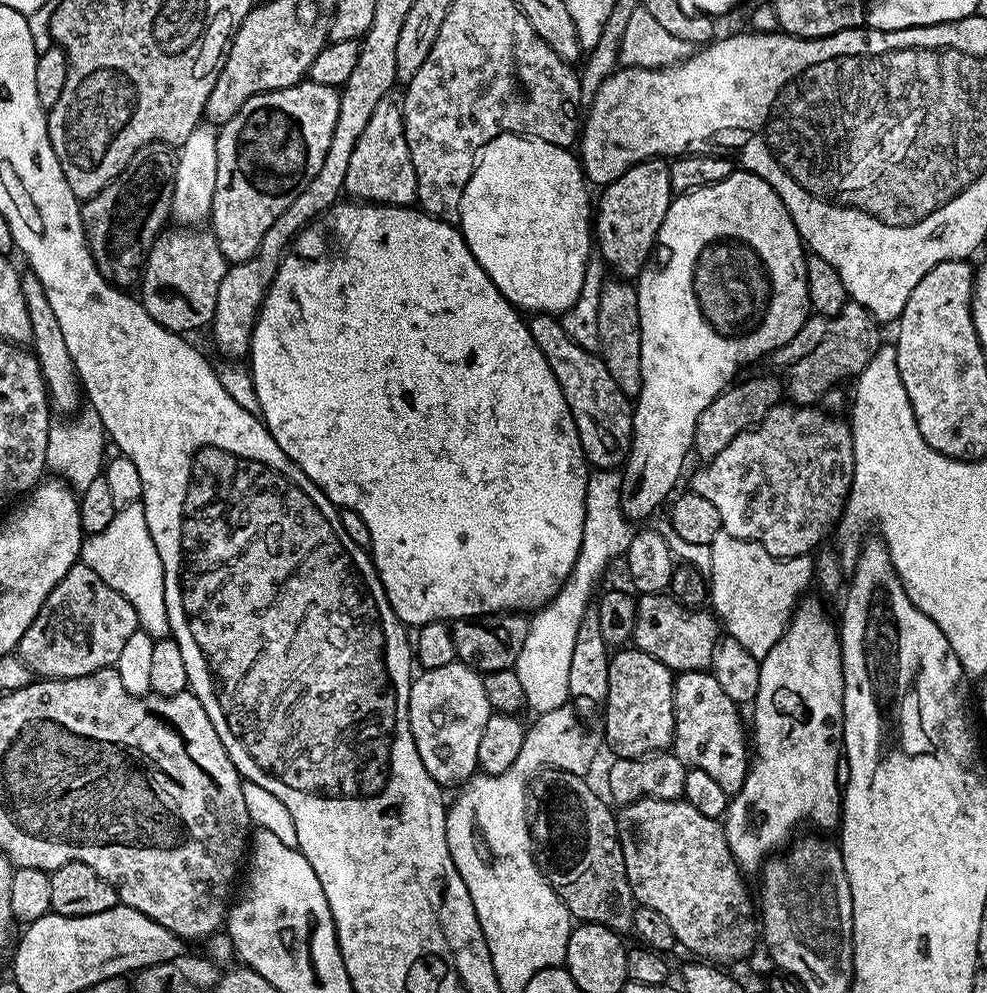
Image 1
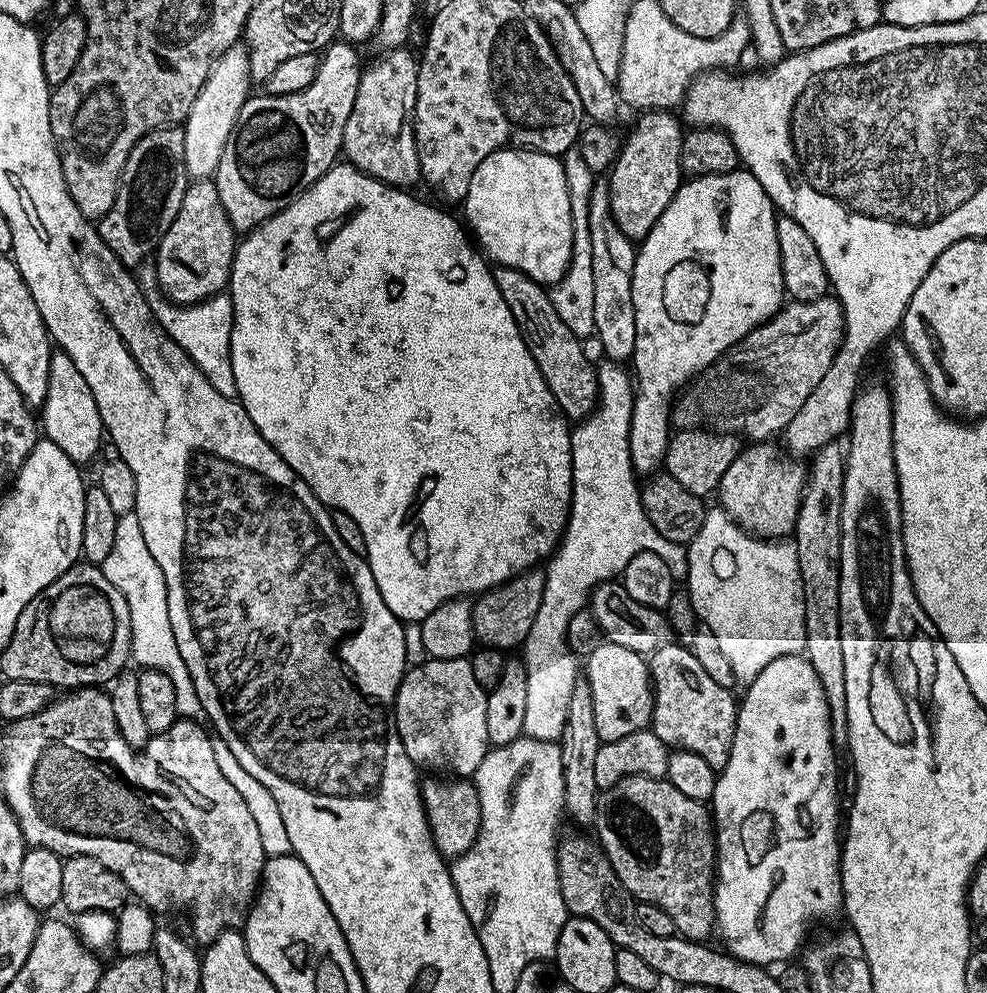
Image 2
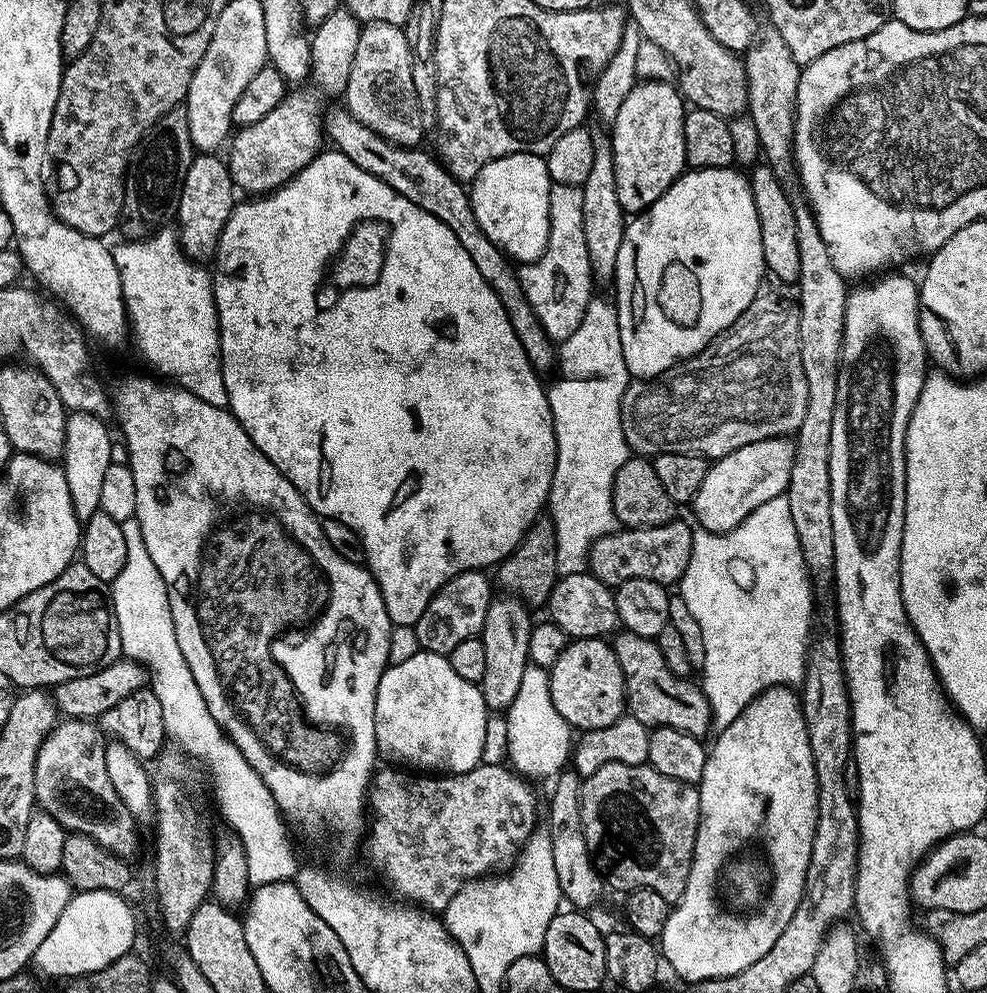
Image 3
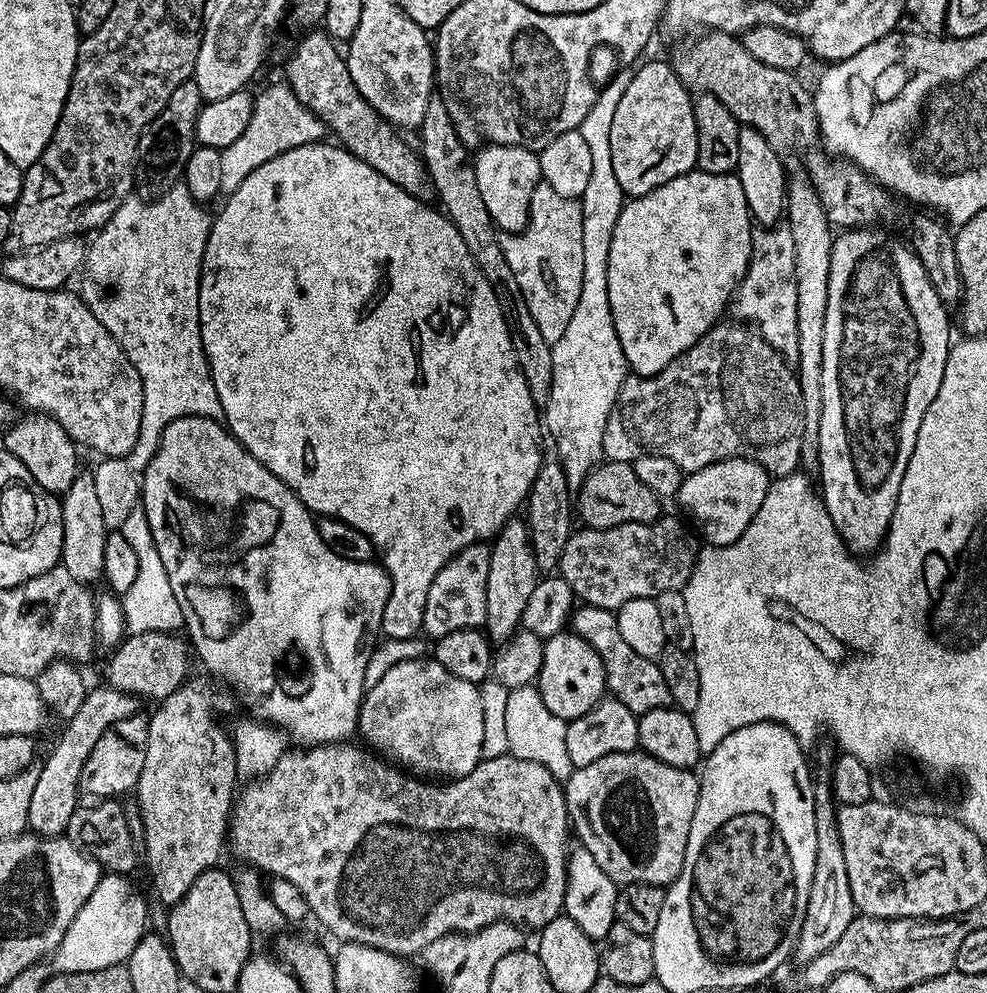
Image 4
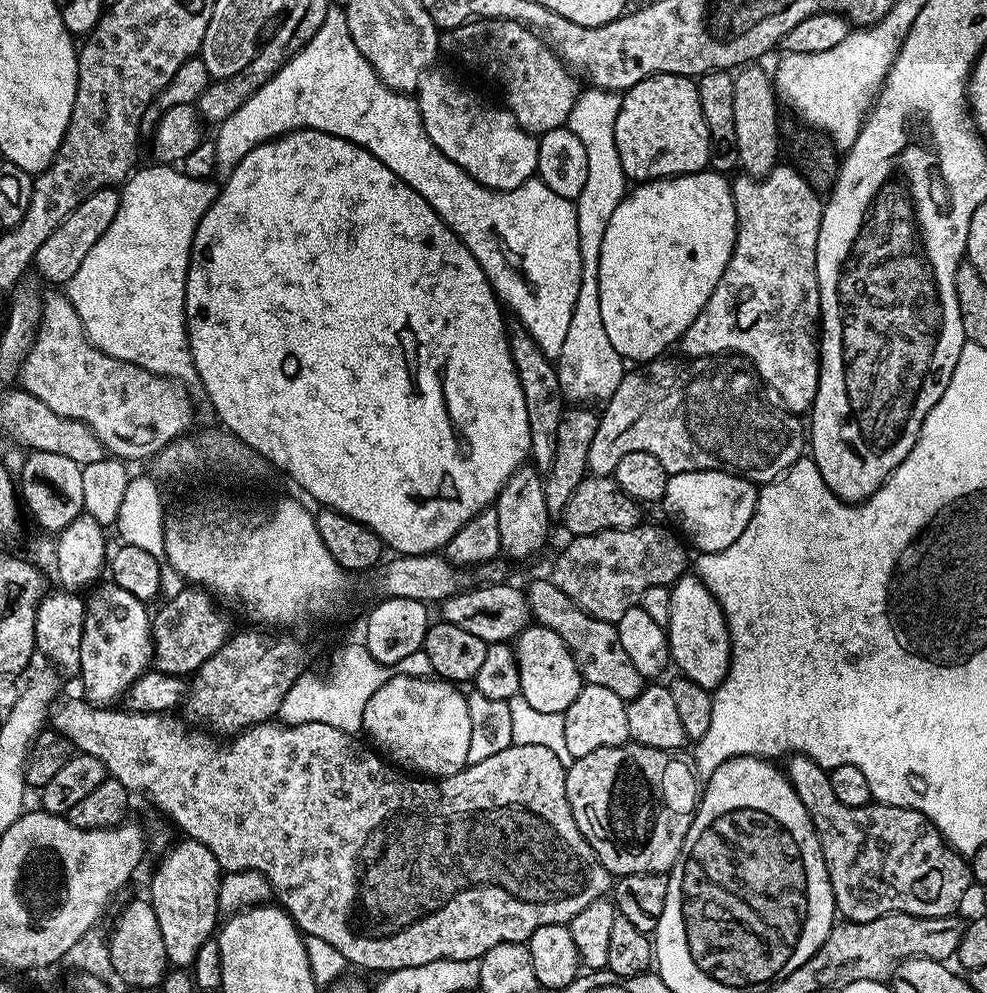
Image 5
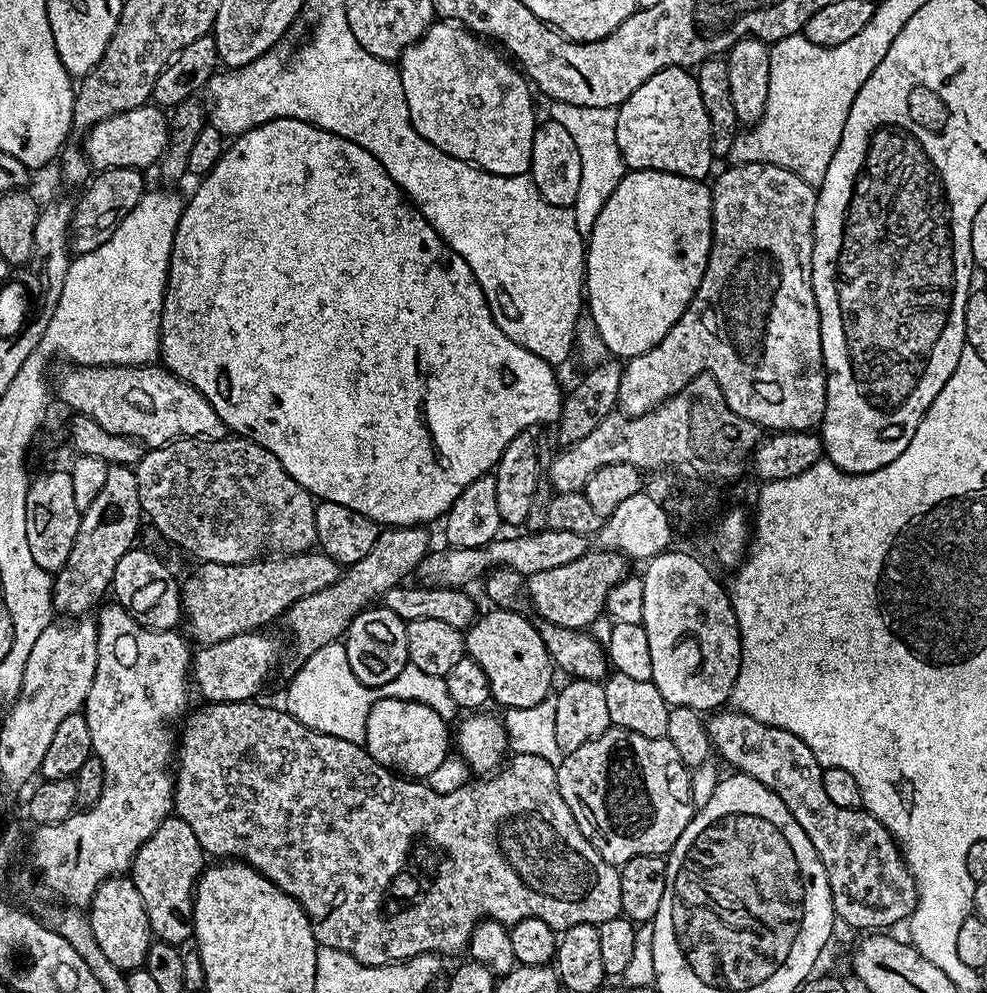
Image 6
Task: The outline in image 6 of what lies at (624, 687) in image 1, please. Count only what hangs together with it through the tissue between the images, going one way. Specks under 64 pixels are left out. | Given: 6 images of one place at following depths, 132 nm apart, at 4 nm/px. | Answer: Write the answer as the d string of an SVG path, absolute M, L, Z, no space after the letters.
M491 610L479 617L476 623L466 632L466 652L475 663L485 671L489 680L491 699L500 704L505 704L508 710L525 708L526 706L538 706L538 702L549 699L552 688L552 672L554 665L546 646L542 642L540 632L535 623L516 610Z

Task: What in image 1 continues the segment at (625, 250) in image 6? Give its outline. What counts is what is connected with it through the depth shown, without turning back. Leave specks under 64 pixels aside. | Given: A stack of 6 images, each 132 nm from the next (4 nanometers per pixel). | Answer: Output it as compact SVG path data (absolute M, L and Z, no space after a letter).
M734 170L730 178L714 186L706 186L702 190L694 190L686 193L685 196L676 196L673 199L671 206L666 210L666 218L662 218L662 226L656 235L656 247L652 249L652 254L635 281L635 286L642 334L642 350L640 351L642 386L640 395L635 397L632 409L632 445L620 472L620 505L622 514L629 522L646 519L664 499L667 501L677 491L676 479L684 468L684 459L692 452L692 439L694 430L698 426L698 414L702 414L702 410L706 410L706 406L710 406L710 402L714 402L714 398L718 398L718 394L737 379L736 371L751 360L760 360L763 356L764 359L771 357L773 352L780 349L786 342L790 342L790 338L794 338L798 330L802 330L802 326L810 315L806 245L800 239L792 221L792 215L786 210L782 198L778 198L773 188L752 172Z

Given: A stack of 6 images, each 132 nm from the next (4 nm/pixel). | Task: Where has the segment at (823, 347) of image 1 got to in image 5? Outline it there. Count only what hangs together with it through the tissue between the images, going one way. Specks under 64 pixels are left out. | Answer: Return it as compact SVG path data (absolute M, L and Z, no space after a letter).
M721 354L718 356L697 356L695 358L685 359L685 364L675 364L669 358L657 358L643 366L636 366L633 370L625 371L622 382L618 382L618 390L603 405L599 413L600 425L594 434L594 442L590 442L590 454L588 455L588 472L594 476L612 476L618 466L618 458L622 454L630 454L634 450L642 450L646 454L654 454L658 462L671 474L673 472L697 472L698 470L718 470L719 472L729 472L735 476L746 478L751 484L763 486L772 483L773 480L779 480L787 472L794 462L802 459L806 452L806 424L804 424L799 415L788 411L783 406L777 406L771 399L760 393L762 389L761 381L758 379L755 371L750 370L749 365L741 357L735 354Z

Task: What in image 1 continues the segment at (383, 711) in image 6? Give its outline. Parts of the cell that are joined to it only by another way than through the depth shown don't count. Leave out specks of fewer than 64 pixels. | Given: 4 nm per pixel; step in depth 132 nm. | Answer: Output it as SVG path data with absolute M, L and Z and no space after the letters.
M453 662L429 668L413 679L408 699L410 730L414 734L414 746L418 746L422 766L426 766L437 784L460 786L472 779L478 768L478 741L492 714L490 702L486 702L481 673L465 664Z

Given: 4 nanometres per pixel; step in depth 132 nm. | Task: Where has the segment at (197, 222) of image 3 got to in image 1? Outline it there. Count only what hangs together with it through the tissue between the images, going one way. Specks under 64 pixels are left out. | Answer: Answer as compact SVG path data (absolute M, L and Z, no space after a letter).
M180 226L173 229L173 232L161 232L152 244L138 281L138 299L158 326L171 332L192 334L188 332L211 325L214 306L218 306L218 286L222 286L230 265L222 250L218 250L212 231L185 230Z

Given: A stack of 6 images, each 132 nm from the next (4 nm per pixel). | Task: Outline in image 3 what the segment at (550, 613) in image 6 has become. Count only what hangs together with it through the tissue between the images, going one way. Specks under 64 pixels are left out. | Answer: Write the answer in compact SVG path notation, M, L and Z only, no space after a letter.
M677 518L653 528L624 528L620 532L608 532L605 536L604 533L597 535L588 552L587 571L609 586L631 580L649 580L665 586L679 585L686 574L686 566L690 566L694 531L691 523L683 524L682 520Z

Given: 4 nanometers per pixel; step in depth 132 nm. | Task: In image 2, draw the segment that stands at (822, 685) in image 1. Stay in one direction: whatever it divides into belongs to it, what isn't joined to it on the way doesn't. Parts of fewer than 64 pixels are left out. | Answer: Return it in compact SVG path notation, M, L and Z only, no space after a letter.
M803 655L774 658L766 670L755 673L751 677L752 685L748 688L744 700L739 701L736 713L736 729L734 742L730 746L730 758L726 766L719 769L714 794L710 801L710 815L714 821L716 833L716 883L712 893L712 911L714 928L724 939L723 951L748 964L773 966L779 960L788 962L792 956L801 951L805 943L804 935L808 932L812 920L824 920L827 916L840 916L844 907L844 891L840 881L840 853L842 851L842 808L840 812L840 796L836 793L836 748L832 738L832 723L828 713L826 694L822 690L822 682L818 682L818 674L814 674L814 666Z

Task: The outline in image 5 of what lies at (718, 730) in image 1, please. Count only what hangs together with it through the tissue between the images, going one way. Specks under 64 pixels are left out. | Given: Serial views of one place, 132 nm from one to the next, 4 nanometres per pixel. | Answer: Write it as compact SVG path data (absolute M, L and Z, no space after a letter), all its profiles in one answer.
M550 578L534 581L526 588L526 599L531 619L539 627L554 630L554 634L562 638L585 684L606 686L606 690L618 694L618 698L625 702L634 699L646 687L645 676L638 674L634 662L630 662L626 650L622 650L622 642L618 642L615 624L586 614L574 601L566 598L566 594L562 594L562 590L558 590Z

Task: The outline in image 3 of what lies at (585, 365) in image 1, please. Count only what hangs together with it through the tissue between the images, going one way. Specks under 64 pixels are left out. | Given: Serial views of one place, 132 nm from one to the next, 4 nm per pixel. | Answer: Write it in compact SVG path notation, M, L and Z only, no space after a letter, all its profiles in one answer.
M347 107L332 108L323 113L324 130L329 141L333 140L335 151L346 154L354 166L362 166L366 174L374 174L386 186L398 190L402 198L410 198L414 206L422 206L426 214L434 214L438 222L446 222L450 230L458 237L458 242L462 242L466 254L474 261L474 266L486 278L486 282L498 294L506 314L510 318L510 326L514 326L514 334L518 334L518 342L522 350L526 350L526 358L531 362L537 373L553 371L558 360L558 348L551 338L542 330L530 302L524 297L524 291L520 285L520 278L513 261L505 256L504 251L486 234L482 234L482 226L478 226L478 218L474 218L474 206L469 189L455 176L451 176L443 163L431 151L423 152L423 147L403 148L362 126L358 118L354 118L348 112Z

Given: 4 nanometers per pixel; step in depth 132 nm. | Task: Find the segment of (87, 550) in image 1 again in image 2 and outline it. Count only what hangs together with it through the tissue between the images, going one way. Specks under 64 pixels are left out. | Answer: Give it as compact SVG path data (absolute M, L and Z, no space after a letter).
M135 511L120 516L118 531L114 534L114 547L110 554L106 554L102 567L104 577L123 594L126 606L130 606L131 659L137 660L141 669L166 674L166 678L170 678L174 686L177 713L184 718L195 717L195 712L201 711L200 699L194 690L190 670L186 670L186 662L182 662L182 654L178 650L174 630L170 626L166 578L158 562L154 562L154 554L150 554L146 538L142 538L142 526L138 526Z

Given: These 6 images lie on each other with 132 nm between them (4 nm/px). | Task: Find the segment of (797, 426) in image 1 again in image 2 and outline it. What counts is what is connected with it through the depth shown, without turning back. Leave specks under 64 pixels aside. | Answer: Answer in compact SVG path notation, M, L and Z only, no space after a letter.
M752 442L741 447L730 470L722 474L718 489L719 507L741 528L761 538L788 538L796 531L796 519L804 497L806 468L791 455L780 456L772 442Z

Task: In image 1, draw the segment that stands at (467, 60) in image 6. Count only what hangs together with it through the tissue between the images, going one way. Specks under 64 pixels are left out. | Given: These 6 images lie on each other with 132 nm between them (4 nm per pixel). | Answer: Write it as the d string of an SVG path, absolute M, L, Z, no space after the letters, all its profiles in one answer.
M503 132L498 138L486 142L480 155L476 157L470 182L466 182L466 190L462 194L458 227L470 254L474 254L478 266L486 270L490 282L498 286L500 293L511 302L513 308L528 314L563 314L566 310L570 310L570 306L574 306L574 302L578 302L578 294L582 294L582 278L586 274L586 266L594 252L594 204L593 201L588 201L588 188L590 189L590 184L585 177L584 169L580 166L579 159L569 149L559 148L550 142L539 140L537 136Z

